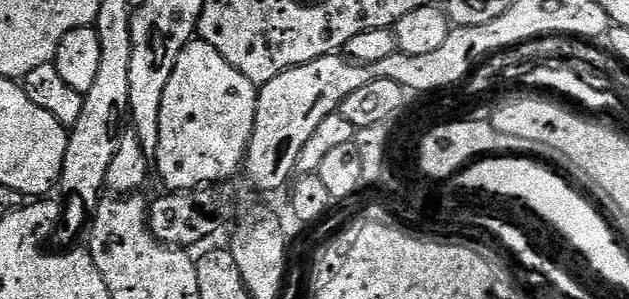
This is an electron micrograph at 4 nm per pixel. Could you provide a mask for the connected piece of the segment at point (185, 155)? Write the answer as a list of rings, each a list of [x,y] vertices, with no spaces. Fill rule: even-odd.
[[[195,38],[180,53],[172,77],[164,89],[164,101],[160,101],[160,145],[156,156],[156,175],[167,183],[171,192],[192,191],[207,185],[222,185],[225,179],[241,172],[246,150],[254,132],[259,88],[240,69],[228,65],[212,45]]]

